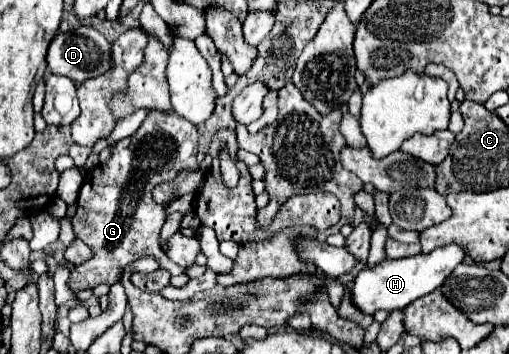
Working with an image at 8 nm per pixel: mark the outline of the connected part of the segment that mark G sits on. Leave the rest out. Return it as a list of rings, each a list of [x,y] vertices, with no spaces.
[[[150,111],[148,119],[132,137],[118,141],[112,159],[86,175],[72,223],[76,237],[92,249],[92,257],[82,265],[72,267],[72,275],[68,279],[72,293],[94,289],[100,283],[118,283],[124,267],[142,257],[154,257],[160,267],[172,275],[186,273],[184,267],[170,261],[162,251],[158,235],[166,217],[162,213],[162,205],[152,201],[152,189],[162,181],[170,181],[170,177],[182,169],[198,169],[196,147],[198,131],[190,121],[176,113]]]

